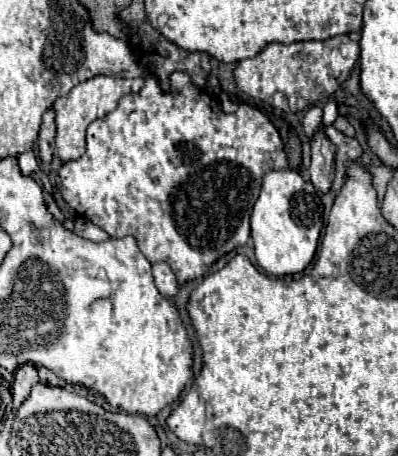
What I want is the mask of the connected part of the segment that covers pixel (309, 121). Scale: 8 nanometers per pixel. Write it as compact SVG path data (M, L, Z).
M312 106L306 116L304 116L304 130L308 136L314 134L314 128L318 128L318 124L322 122L322 106Z

